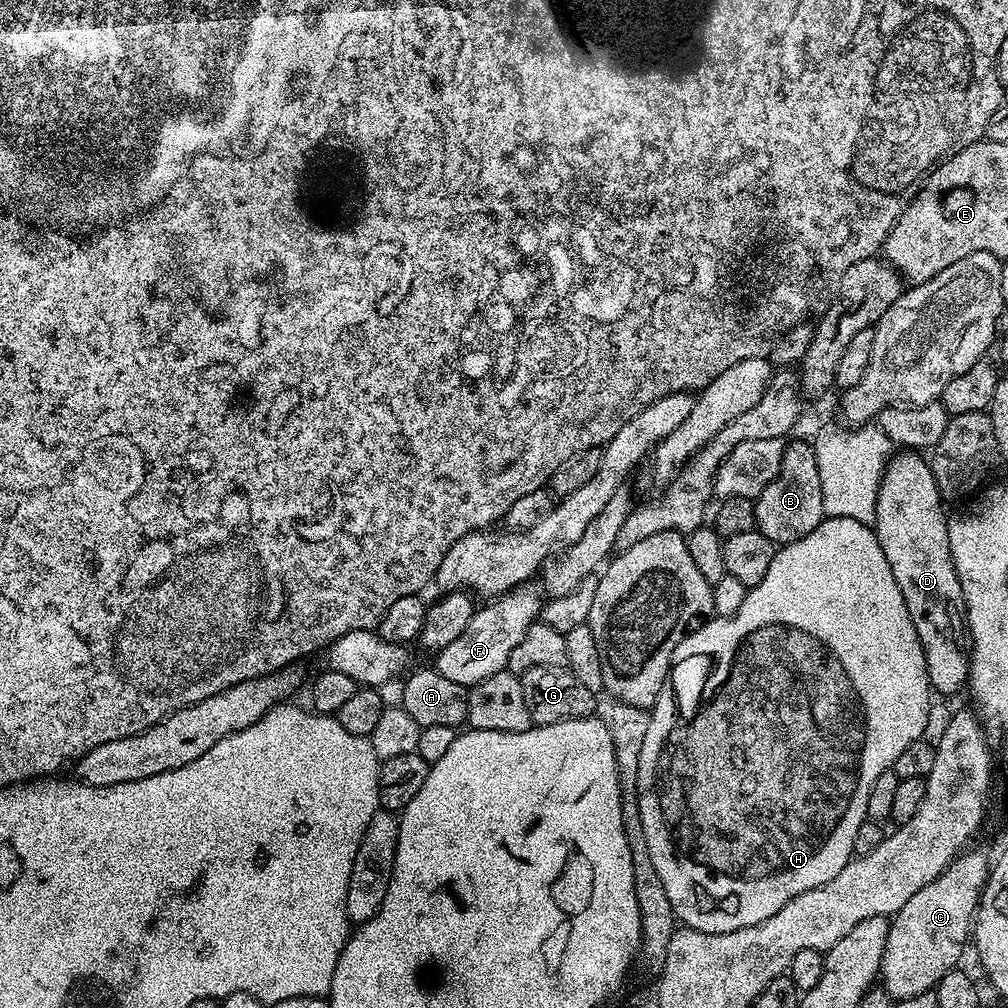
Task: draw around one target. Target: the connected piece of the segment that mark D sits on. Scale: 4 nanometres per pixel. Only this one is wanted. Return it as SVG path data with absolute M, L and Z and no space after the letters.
M900 450L889 459L880 480L874 531L890 570L894 570L898 590L906 598L914 630L918 630L931 691L952 696L968 683L970 652L960 645L966 640L964 599L950 554L945 505L934 482L931 463L920 456L923 455L916 450Z

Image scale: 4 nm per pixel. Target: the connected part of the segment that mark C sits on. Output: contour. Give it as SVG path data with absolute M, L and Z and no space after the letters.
M961 851L941 876L934 878L930 886L922 886L922 890L891 917L879 979L893 1001L933 991L936 983L961 963L964 943L967 940L969 943L980 895L984 893L990 871L990 856L988 860L984 852L968 851Z

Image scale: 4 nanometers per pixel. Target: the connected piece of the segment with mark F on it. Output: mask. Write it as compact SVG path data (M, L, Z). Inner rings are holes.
M521 586L513 588L510 592L505 592L502 596L497 596L485 608L477 607L470 618L470 626L466 626L466 630L462 630L462 634L458 634L458 638L454 638L454 642L450 642L446 647L439 649L435 653L436 661L434 667L437 672L446 674L446 678L450 678L450 682L458 682L465 686L471 686L482 682L486 678L490 678L490 674L498 674L505 671L508 666L508 659L514 650L514 646L518 646L518 642L522 642L522 634L526 634L526 630L534 623L537 623L542 607L542 596L539 591L536 592L532 586Z

